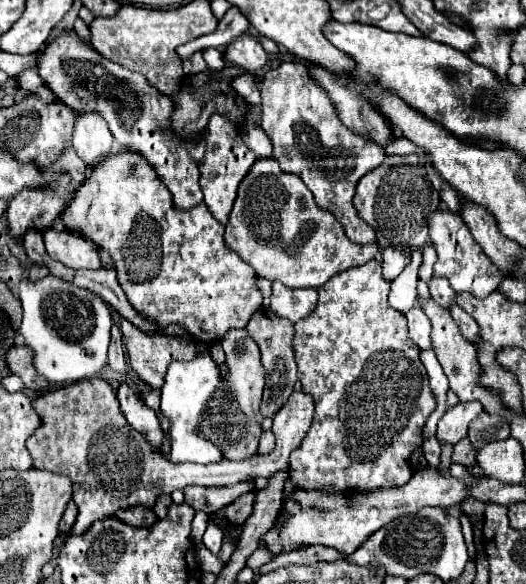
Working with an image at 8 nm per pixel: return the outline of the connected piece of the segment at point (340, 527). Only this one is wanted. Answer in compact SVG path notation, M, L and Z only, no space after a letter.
M431 466L417 470L405 486L355 494L355 498L343 498L343 494L295 490L289 496L285 496L285 502L281 506L281 510L287 514L287 522L283 522L283 526L273 524L273 528L265 534L261 544L267 546L273 554L299 550L313 544L353 554L375 530L389 524L391 520L403 514L413 514L425 506L437 506L447 510L451 506L461 504L469 496L471 494L467 494L467 486L463 486L463 482L455 480L453 476L445 476Z

